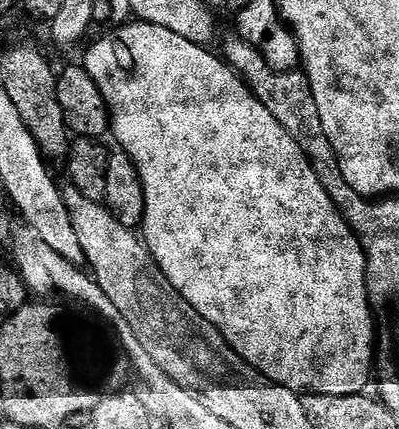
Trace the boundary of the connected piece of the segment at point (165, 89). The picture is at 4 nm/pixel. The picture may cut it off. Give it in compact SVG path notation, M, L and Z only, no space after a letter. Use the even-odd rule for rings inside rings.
M128 22L120 26L114 27L106 36L101 36L89 49L85 52L85 60L83 66L87 70L87 74L91 74L91 78L95 82L95 86L99 86L99 90L103 94L105 104L109 108L109 122L111 125L111 136L117 139L116 147L122 152L126 152L131 158L131 162L135 162L135 166L139 170L139 178L143 182L143 194L145 195L145 218L143 221L143 239L149 247L149 252L155 258L155 262L159 266L159 270L163 270L163 274L167 274L167 282L171 282L171 286L175 286L175 290L179 290L179 294L183 294L183 298L187 298L187 302L191 302L191 306L195 306L195 310L203 318L207 318L207 322L211 322L211 326L218 328L223 334L223 338L233 349L239 353L251 367L262 372L269 380L274 380L279 386L290 388L298 394L312 394L314 396L359 396L366 391L365 388L369 384L369 371L373 368L373 312L369 302L369 291L365 285L365 255L361 249L361 243L357 240L357 236L349 228L348 222L337 211L335 202L331 202L331 198L327 198L327 190L323 190L323 182L319 182L319 178L315 178L315 170L311 170L311 162L307 162L307 154L303 154L303 150L299 146L299 142L295 142L295 138L291 138L291 134L287 134L287 130L283 130L283 126L279 126L279 122L271 114L271 110L267 110L267 106L263 106L263 102L259 102L259 98L253 93L252 87L246 84L220 55L217 56L208 47L196 44L195 42L187 42L187 38L179 38L179 34L175 34L171 30L167 30L163 26L155 26L144 22Z

